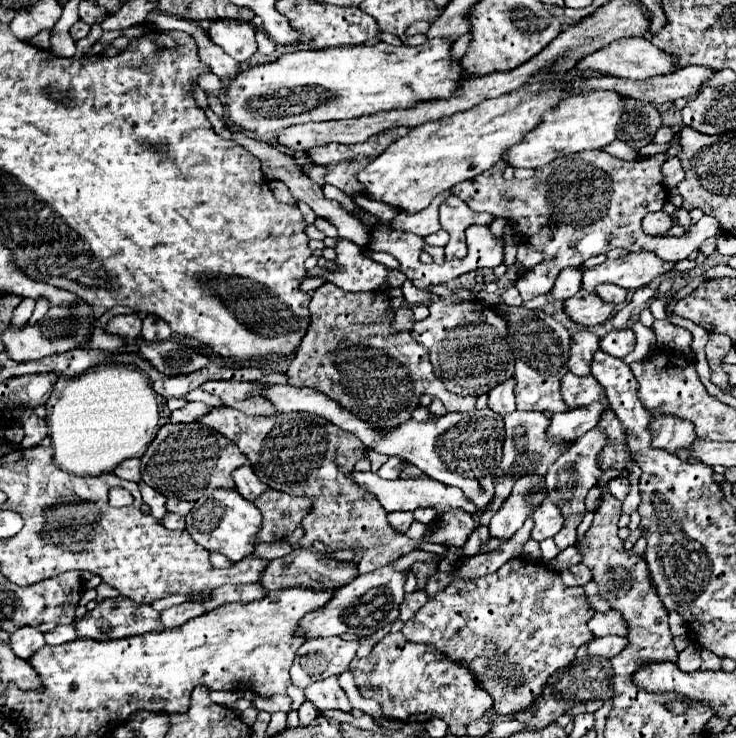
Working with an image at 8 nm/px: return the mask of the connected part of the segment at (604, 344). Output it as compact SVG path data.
M631 329L611 331L601 339L601 349L617 359L623 359L635 349L635 333Z

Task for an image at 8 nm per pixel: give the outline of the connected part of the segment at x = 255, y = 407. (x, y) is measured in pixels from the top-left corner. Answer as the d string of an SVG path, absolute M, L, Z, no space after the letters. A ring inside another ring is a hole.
M205 381L201 385L203 391L217 395L225 401L227 407L239 409L245 415L277 415L275 407L259 395L265 385L249 383L249 381Z

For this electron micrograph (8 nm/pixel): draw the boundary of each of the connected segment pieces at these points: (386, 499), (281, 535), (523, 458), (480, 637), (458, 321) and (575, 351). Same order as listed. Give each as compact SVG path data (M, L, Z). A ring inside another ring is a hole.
M369 471L369 473L351 473L351 479L355 479L363 489L373 493L387 513L391 513L391 511L415 511L419 507L433 507L439 513L451 511L453 507L463 507L463 511L469 511L471 515L481 511L479 507L475 507L475 503L469 503L469 499L465 499L461 489L437 483L437 481L429 479L429 477L425 477L425 479L407 479L407 481L403 481L403 479L387 481L387 479L381 479L379 475Z
M267 489L255 501L255 507L263 513L263 527L255 541L271 543L285 539L299 527L301 519L311 511L311 501L307 497L291 497L281 491Z
M513 411L513 413L505 415L503 419L505 419L505 447L503 447L501 467L497 469L495 501L489 505L489 511L479 513L479 517L477 517L479 525L489 525L489 519L493 517L497 507L501 507L501 501L509 497L513 483L521 475L545 475L547 467L553 463L553 459L557 459L557 455L561 455L561 451L565 447L569 447L569 443L553 443L553 439L545 437L549 419L539 411Z
M515 557L491 573L491 577L483 575L483 579L453 579L445 591L429 597L429 601L401 629L407 641L433 645L447 655L447 659L473 671L477 683L481 683L481 689L493 695L493 709L497 715L515 715L517 711L527 711L533 707L533 699L541 695L549 675L561 667L567 667L575 659L575 651L593 639L587 623L595 611L591 611L583 587L567 587L557 571L531 567L533 561Z
M439 299L429 309L431 315L415 323L413 339L429 349L435 375L443 381L447 391L479 397L507 379L513 379L513 351L507 347L509 343L505 343L509 337L505 317L479 301L451 303L449 299Z
M589 329L577 331L577 335L571 337L571 351L567 367L573 375L589 375L591 373L591 361L593 353L599 349L599 337L591 333Z

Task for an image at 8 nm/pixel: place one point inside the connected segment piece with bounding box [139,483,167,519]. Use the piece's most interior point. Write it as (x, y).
(154, 499)

